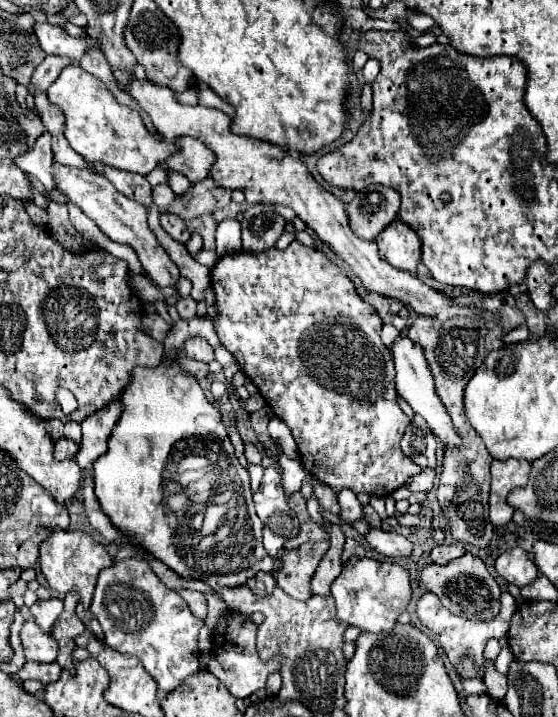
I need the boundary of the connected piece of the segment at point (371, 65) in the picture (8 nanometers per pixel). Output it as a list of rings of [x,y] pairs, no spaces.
[[[369,59],[365,63],[365,67],[363,67],[363,81],[365,83],[373,83],[377,73],[379,73],[379,61],[377,59]]]

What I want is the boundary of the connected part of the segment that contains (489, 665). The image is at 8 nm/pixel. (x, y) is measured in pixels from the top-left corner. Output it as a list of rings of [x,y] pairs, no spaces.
[[[485,661],[485,685],[487,685],[487,693],[493,697],[493,699],[503,699],[505,693],[507,693],[507,677],[497,673],[493,661]]]

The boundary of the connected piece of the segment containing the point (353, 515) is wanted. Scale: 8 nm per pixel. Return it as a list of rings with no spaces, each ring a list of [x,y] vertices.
[[[343,489],[343,491],[339,493],[339,505],[341,505],[341,519],[343,519],[343,521],[351,523],[351,521],[363,519],[361,503],[357,501],[357,497],[355,497],[353,491]]]

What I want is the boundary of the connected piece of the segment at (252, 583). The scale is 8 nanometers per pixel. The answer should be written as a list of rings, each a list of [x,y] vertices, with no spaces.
[[[257,573],[255,579],[249,579],[249,581],[247,581],[247,587],[249,587],[255,595],[267,597],[267,595],[271,595],[271,591],[273,591],[273,587],[275,587],[275,579],[273,579],[273,575],[269,575],[269,573]]]

